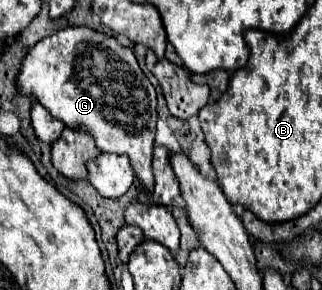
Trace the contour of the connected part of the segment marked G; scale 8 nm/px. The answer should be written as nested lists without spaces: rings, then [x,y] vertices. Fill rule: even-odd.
[[[69,26],[55,32],[49,38],[39,40],[29,50],[29,54],[23,60],[21,72],[17,76],[17,84],[21,94],[35,96],[51,112],[51,116],[59,118],[67,126],[73,126],[73,128],[81,126],[83,130],[93,134],[97,148],[101,152],[129,156],[135,176],[141,180],[141,184],[147,190],[153,188],[151,156],[153,156],[153,138],[155,138],[155,124],[157,124],[157,112],[155,112],[157,100],[155,100],[153,84],[141,72],[131,48],[125,48],[115,38],[103,36],[91,28]]]

